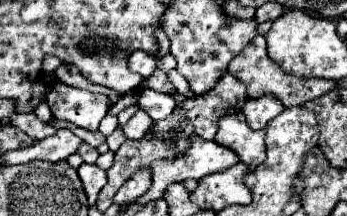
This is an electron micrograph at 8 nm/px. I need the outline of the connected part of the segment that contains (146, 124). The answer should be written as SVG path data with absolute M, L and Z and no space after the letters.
M138 109L132 117L130 117L130 121L124 125L124 135L126 135L126 139L144 139L146 137L146 133L152 129L152 125L154 125L154 121L150 119L150 115L144 111L144 109Z

